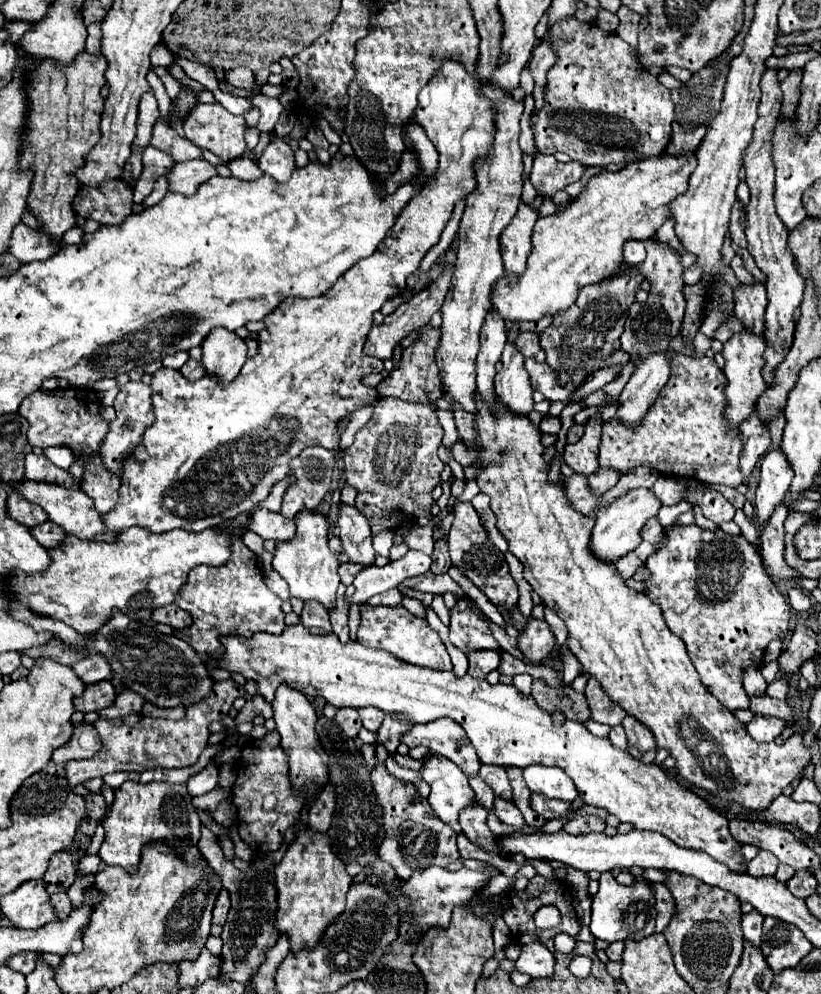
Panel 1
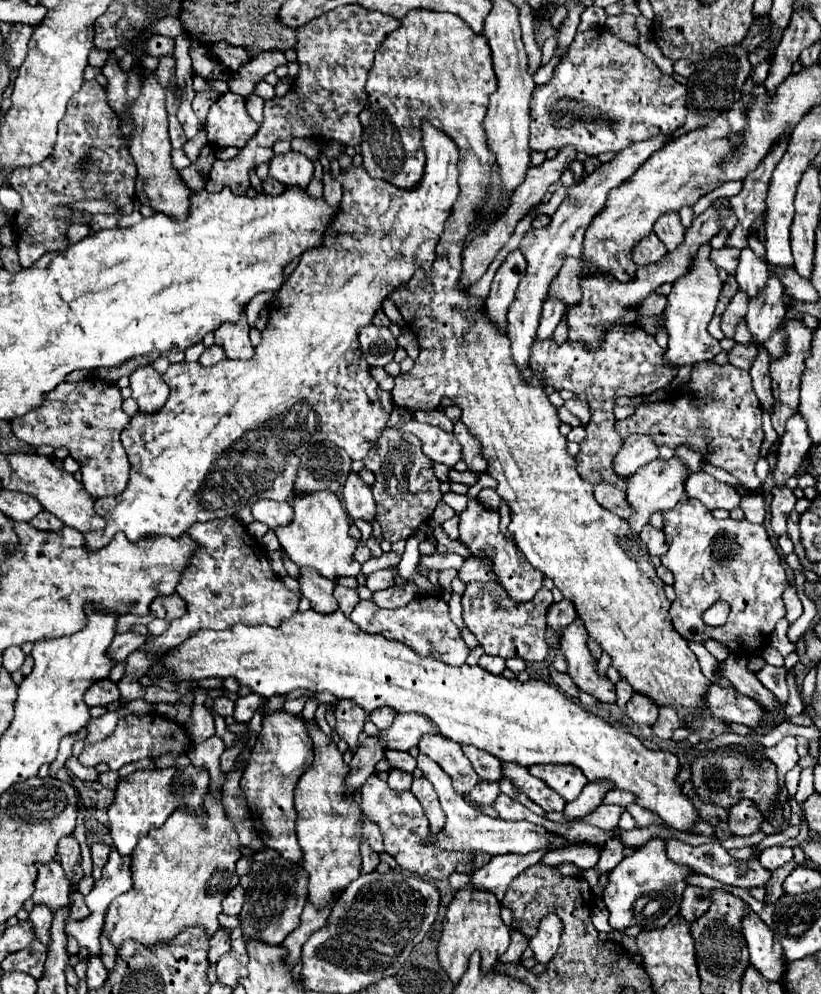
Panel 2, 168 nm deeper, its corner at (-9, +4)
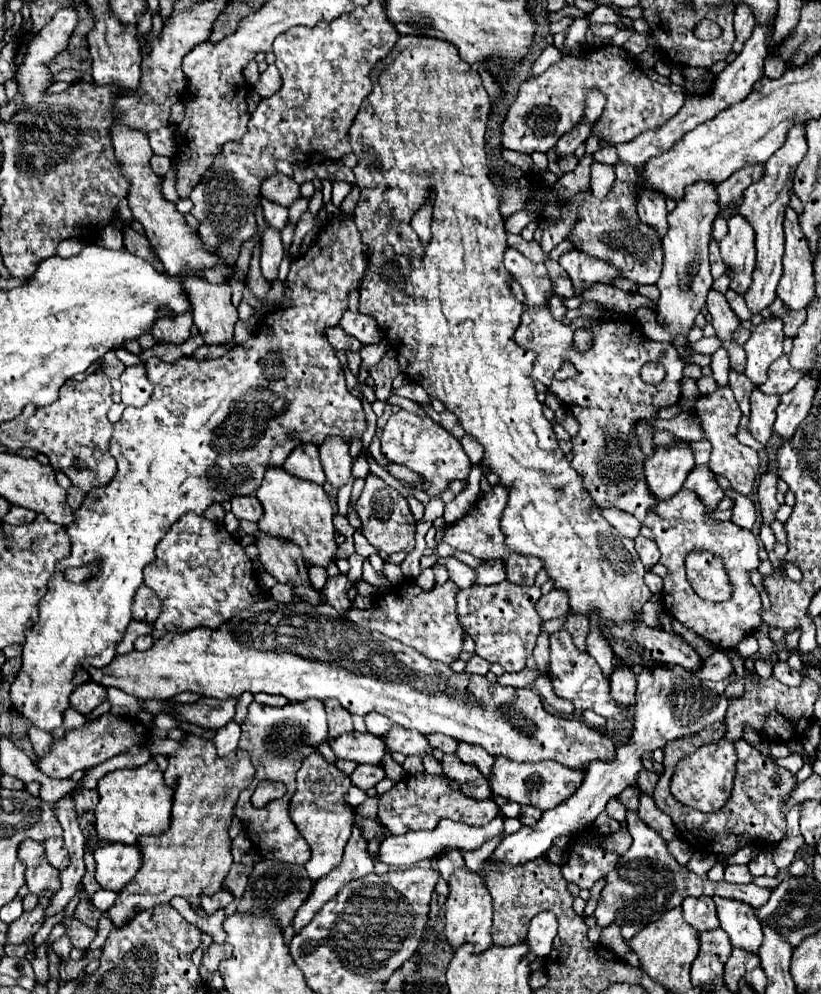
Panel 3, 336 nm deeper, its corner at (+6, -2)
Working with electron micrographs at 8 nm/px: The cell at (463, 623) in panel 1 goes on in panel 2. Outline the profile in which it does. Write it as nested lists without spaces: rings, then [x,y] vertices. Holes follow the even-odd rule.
[[[468,582],[462,594],[464,622],[468,630],[480,640],[480,646],[486,654],[502,656],[502,658],[522,658],[530,660],[534,656],[534,664],[546,660],[548,644],[544,642],[546,632],[546,612],[552,604],[552,592],[548,588],[540,588],[536,596],[528,602],[514,602],[508,592],[498,582]]]

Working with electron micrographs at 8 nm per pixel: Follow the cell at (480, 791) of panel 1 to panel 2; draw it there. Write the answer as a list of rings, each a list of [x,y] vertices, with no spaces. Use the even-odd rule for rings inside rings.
[[[464,746],[464,754],[470,758],[476,774],[486,782],[498,782],[500,780],[500,760],[492,758],[484,750],[478,750],[476,746]]]

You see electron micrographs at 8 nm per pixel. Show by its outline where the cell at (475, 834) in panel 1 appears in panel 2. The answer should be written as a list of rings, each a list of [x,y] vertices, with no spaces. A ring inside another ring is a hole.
[[[480,780],[480,782],[472,788],[470,798],[472,798],[478,806],[492,806],[492,802],[496,800],[498,794],[500,794],[498,782],[486,782],[486,780]]]

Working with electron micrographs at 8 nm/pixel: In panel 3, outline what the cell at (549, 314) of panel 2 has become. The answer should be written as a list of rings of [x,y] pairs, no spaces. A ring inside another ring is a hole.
[[[515,248],[505,250],[505,268],[525,292],[523,308],[547,308],[551,298],[551,280],[543,264],[533,264]]]

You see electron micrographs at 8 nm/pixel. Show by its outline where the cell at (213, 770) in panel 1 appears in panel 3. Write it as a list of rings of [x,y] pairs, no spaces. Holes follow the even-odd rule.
[[[231,720],[223,728],[219,728],[213,742],[217,748],[217,756],[221,756],[221,758],[229,756],[237,748],[237,742],[239,742],[239,724]]]

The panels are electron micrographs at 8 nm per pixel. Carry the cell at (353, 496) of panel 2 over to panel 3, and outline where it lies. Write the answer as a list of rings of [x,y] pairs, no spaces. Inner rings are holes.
[[[329,436],[323,446],[319,446],[319,452],[327,482],[331,482],[335,490],[341,490],[351,480],[353,460],[349,456],[349,444],[339,436]]]

